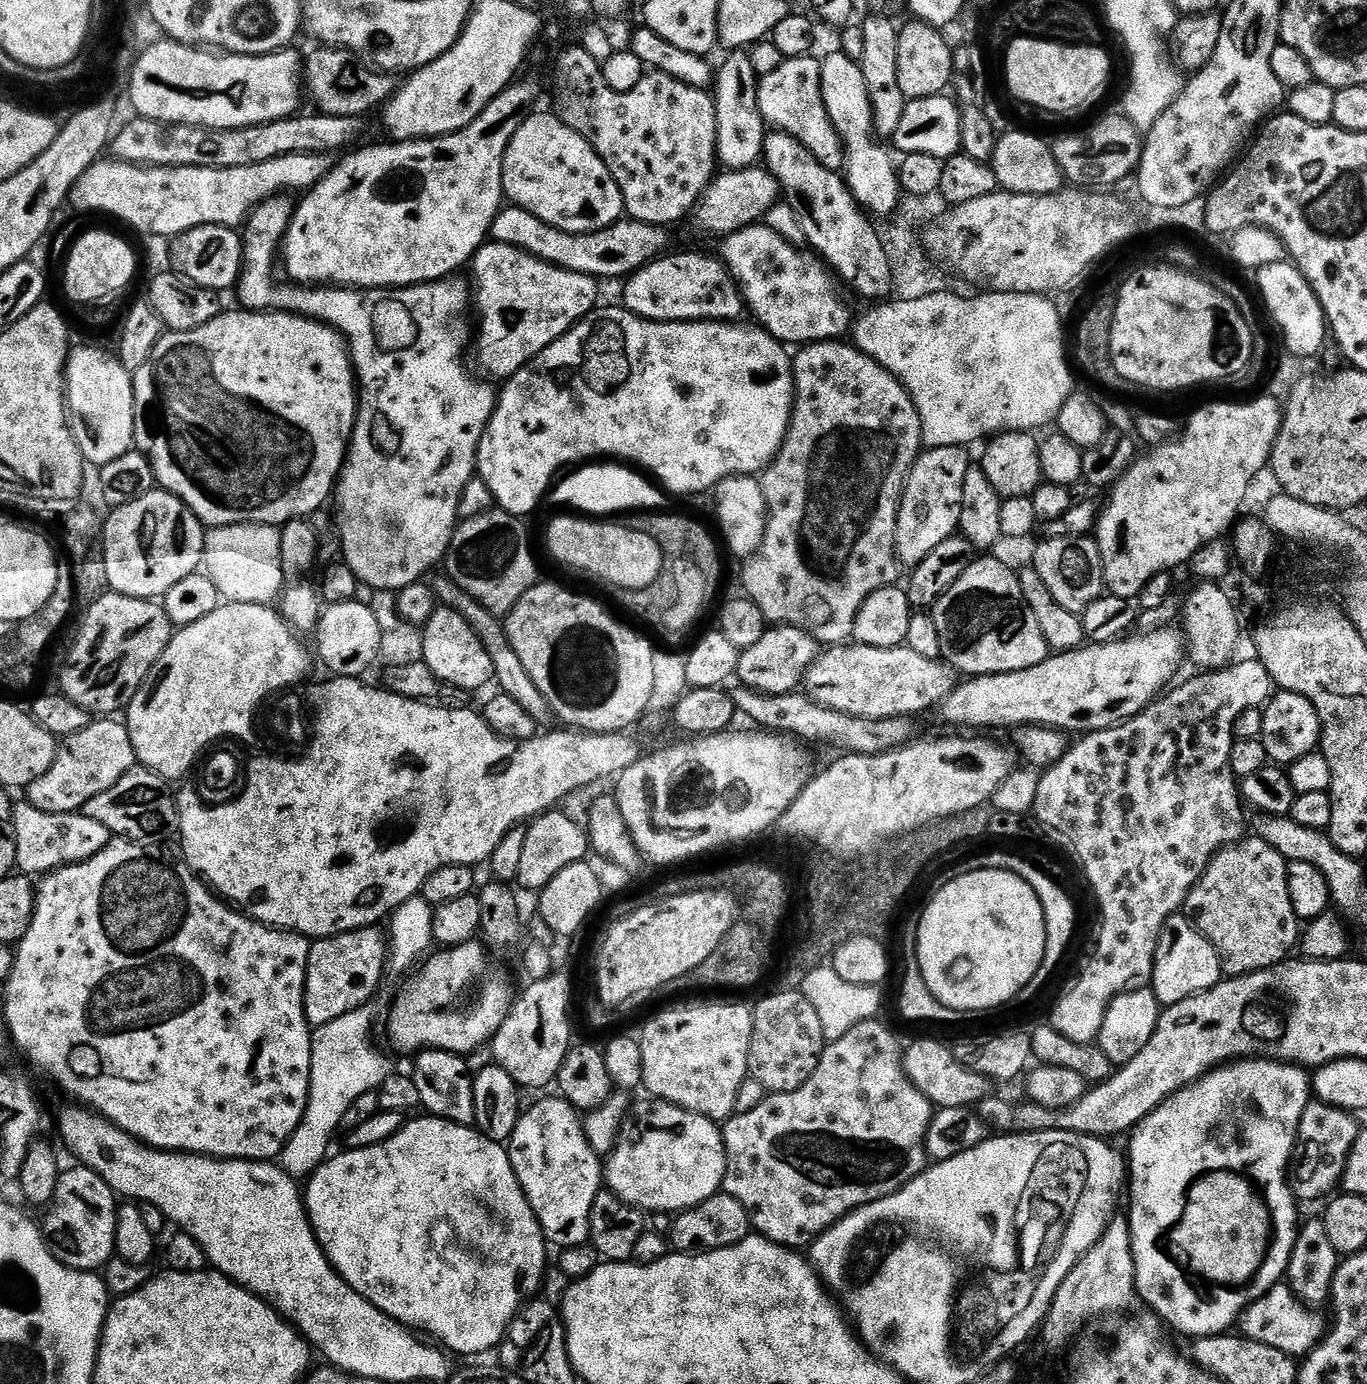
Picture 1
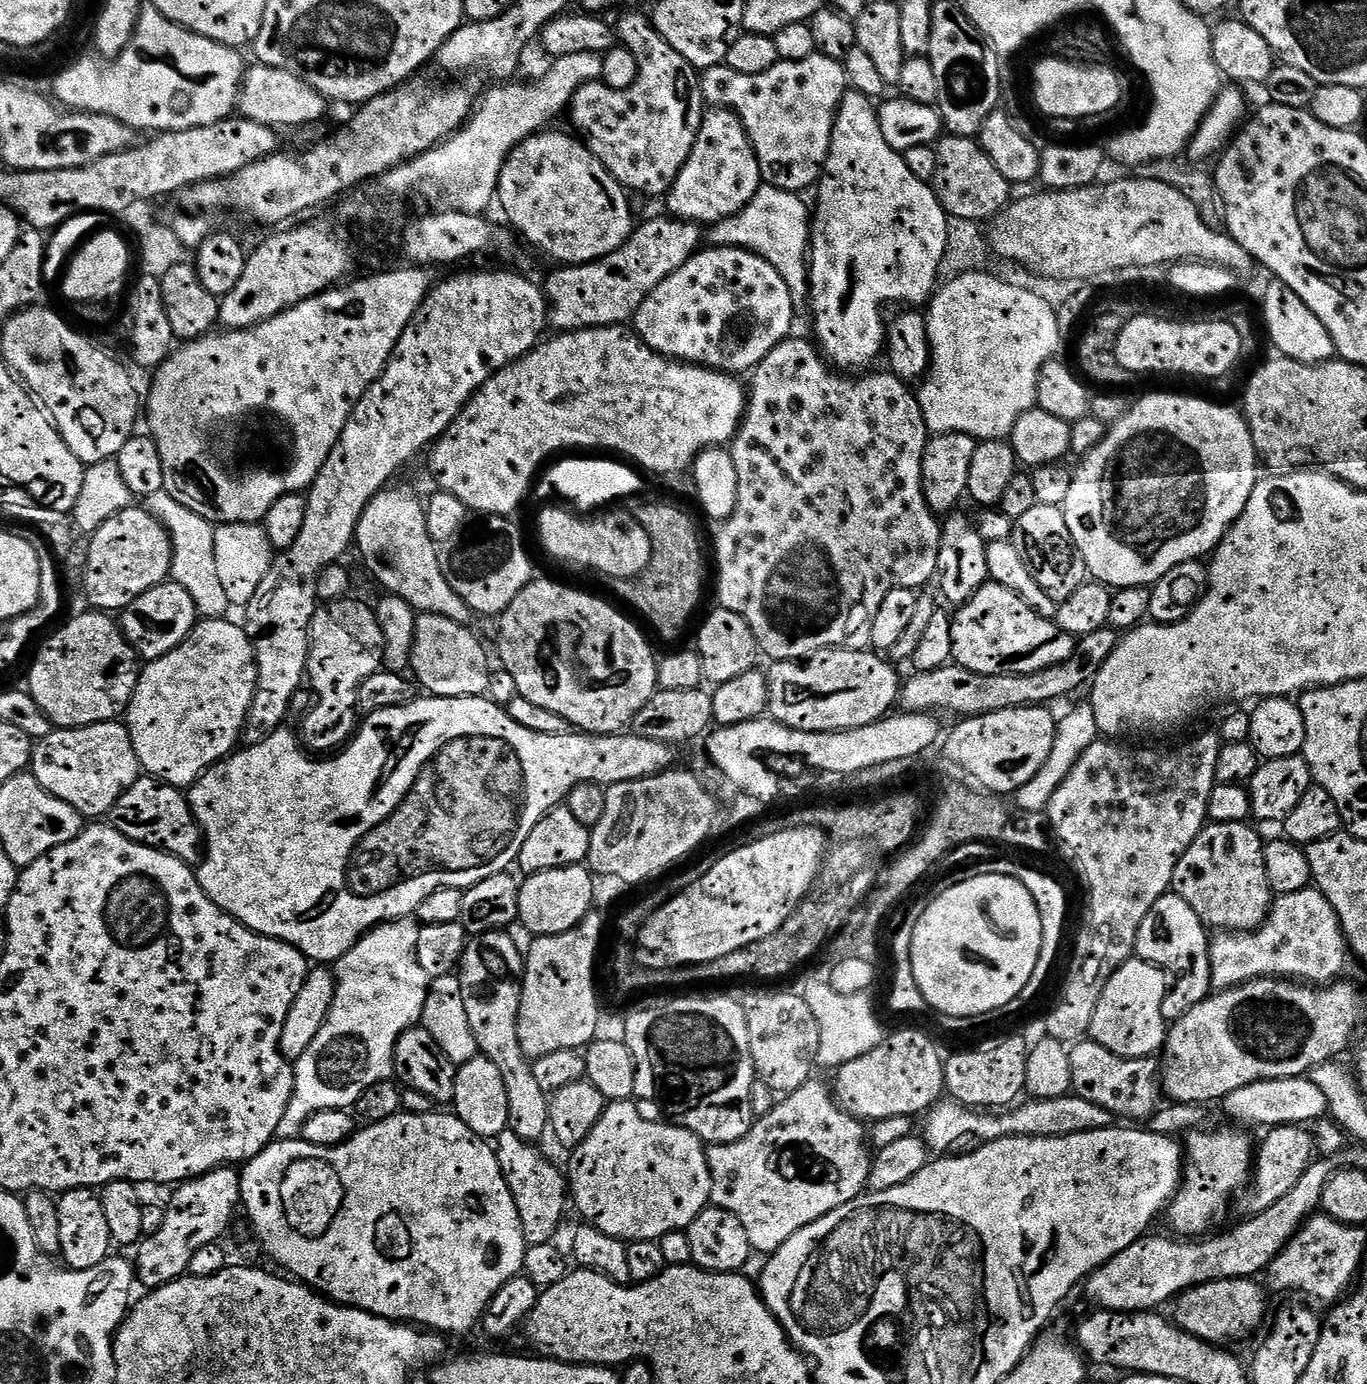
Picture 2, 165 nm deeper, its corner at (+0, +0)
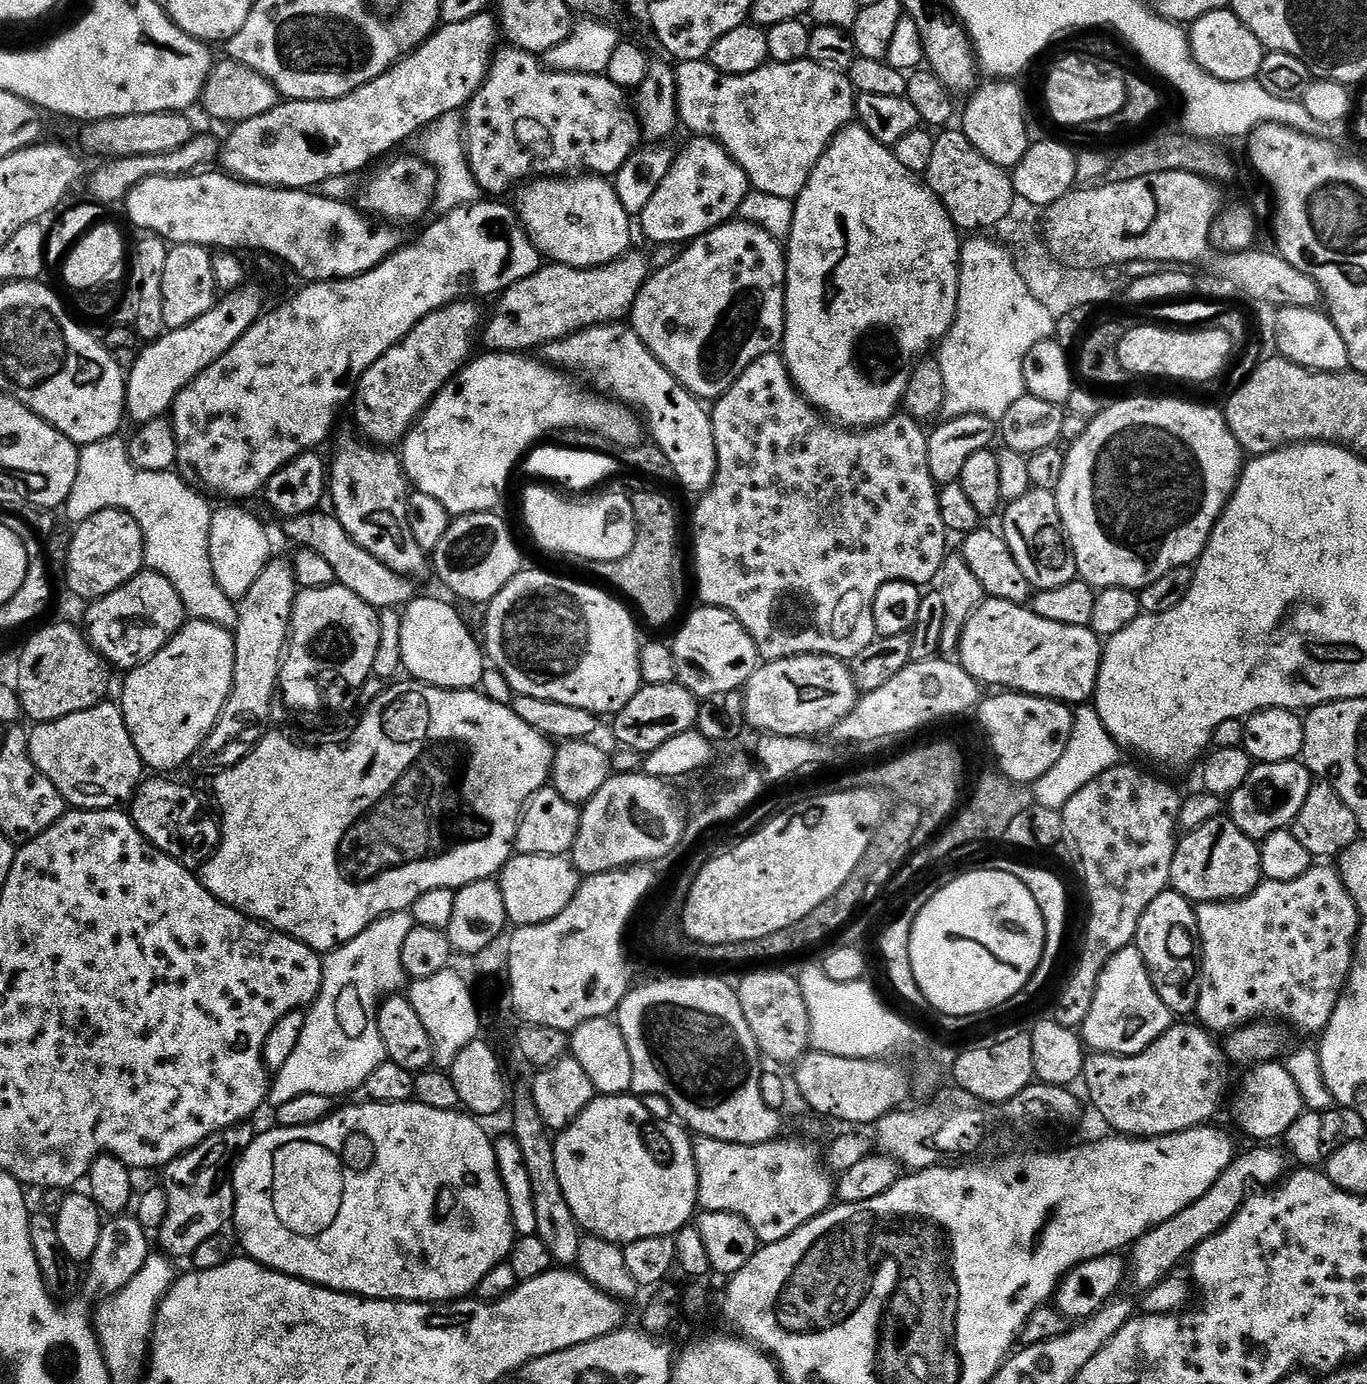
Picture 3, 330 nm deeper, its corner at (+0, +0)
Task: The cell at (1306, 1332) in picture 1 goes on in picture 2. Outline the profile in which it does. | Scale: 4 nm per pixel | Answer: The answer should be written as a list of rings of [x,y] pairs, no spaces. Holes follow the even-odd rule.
[[[1240,1277],[1197,1285],[1179,1297],[1175,1321],[1192,1336],[1212,1344],[1242,1336],[1256,1329],[1266,1314],[1266,1296],[1256,1283],[1253,1279]]]

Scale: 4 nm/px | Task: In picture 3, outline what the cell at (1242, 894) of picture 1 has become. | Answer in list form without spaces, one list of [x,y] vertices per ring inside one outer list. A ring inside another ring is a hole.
[[[1213,818],[1204,821],[1188,837],[1181,839],[1178,844],[1174,862],[1172,863],[1171,887],[1181,896],[1191,900],[1193,905],[1219,904],[1221,900],[1241,900],[1249,896],[1262,883],[1262,858],[1260,844],[1252,840],[1230,818]]]

